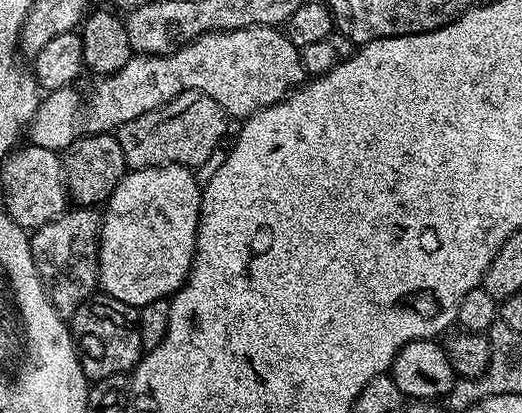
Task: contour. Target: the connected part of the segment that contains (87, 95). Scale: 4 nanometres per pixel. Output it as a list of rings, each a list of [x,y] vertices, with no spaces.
[[[251,25],[245,29],[207,33],[194,39],[188,45],[182,45],[172,53],[162,53],[158,57],[133,55],[122,67],[108,77],[99,75],[81,79],[75,85],[53,89],[41,100],[38,111],[32,116],[32,122],[26,126],[26,137],[38,147],[63,151],[69,149],[78,139],[112,133],[120,126],[138,119],[138,115],[149,113],[167,105],[183,93],[205,93],[223,107],[225,114],[232,119],[247,119],[258,111],[269,109],[274,103],[283,101],[293,89],[305,80],[304,64],[300,62],[300,50],[290,43],[287,32],[270,25]]]

